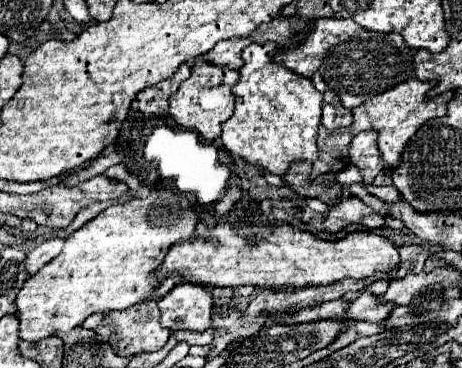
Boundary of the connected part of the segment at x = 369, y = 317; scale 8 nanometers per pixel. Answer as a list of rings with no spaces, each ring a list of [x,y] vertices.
[[[365,290],[351,306],[349,310],[343,314],[343,316],[353,316],[353,320],[361,322],[361,320],[367,320],[367,322],[381,322],[381,320],[387,320],[389,314],[393,312],[395,304],[383,304],[379,300],[379,296],[371,294],[369,290]]]

